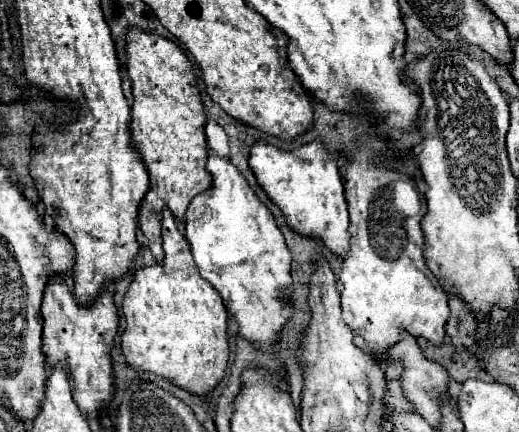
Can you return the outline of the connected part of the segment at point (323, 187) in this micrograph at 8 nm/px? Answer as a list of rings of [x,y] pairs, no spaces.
[[[258,140],[250,150],[250,168],[270,200],[284,212],[290,228],[306,236],[322,238],[332,252],[340,258],[346,256],[350,234],[344,184],[336,166],[336,156],[328,152],[322,140],[312,140],[304,150],[296,152],[282,152]]]

